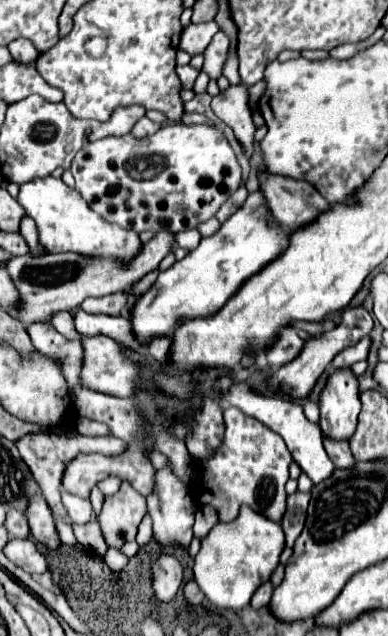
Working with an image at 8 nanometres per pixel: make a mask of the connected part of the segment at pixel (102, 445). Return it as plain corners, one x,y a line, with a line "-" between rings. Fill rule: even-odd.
28,434
22,440
18,440
16,446
18,446
18,452
20,452
22,460
30,468
34,480
38,482
42,496
50,504
52,514
66,520
66,522
68,522
66,510
62,508
62,502
60,502
60,488
62,488
60,478
62,478
62,472
66,468
66,462
72,460
74,456
78,456
78,454
88,454
88,452
98,452
98,454
104,454
104,456
120,456
122,452
126,452
126,442
122,442
120,438
114,438
114,436
104,436
104,438
88,438
88,436
60,438
60,436
54,436
54,434

